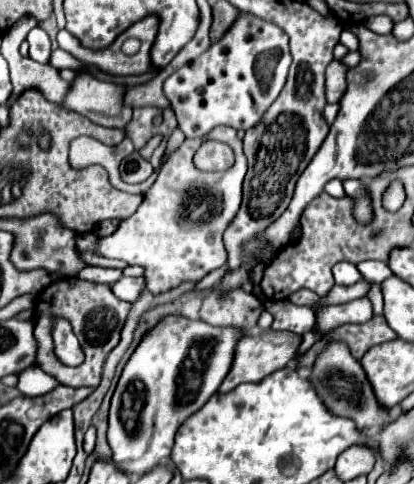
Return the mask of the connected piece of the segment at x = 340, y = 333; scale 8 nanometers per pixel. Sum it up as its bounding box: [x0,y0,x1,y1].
[337,315,397,358]

